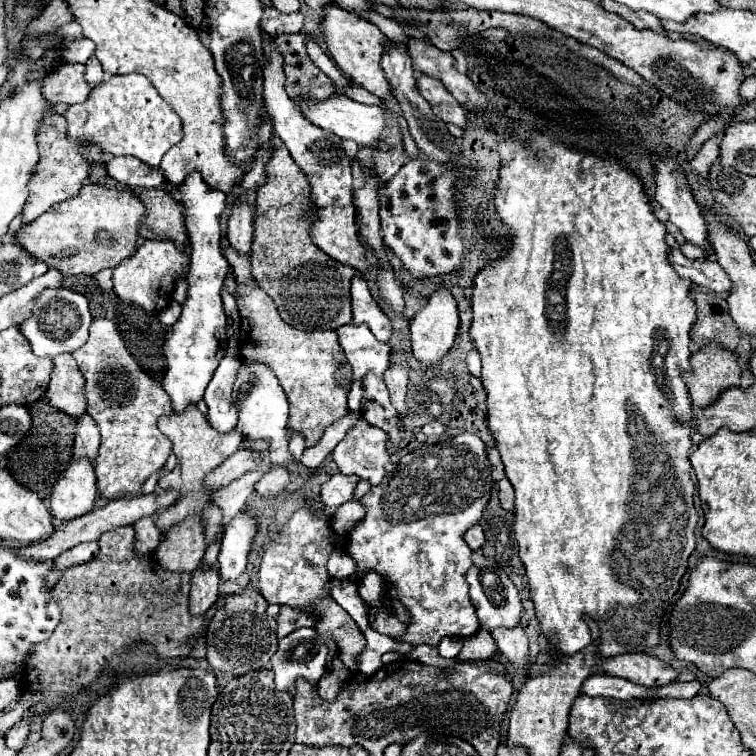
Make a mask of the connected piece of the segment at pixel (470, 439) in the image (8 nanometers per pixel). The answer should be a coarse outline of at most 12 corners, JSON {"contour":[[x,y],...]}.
{"contour":[[482,439],[404,455],[360,499],[354,575],[410,615],[398,643],[480,629],[466,581],[492,487]]}

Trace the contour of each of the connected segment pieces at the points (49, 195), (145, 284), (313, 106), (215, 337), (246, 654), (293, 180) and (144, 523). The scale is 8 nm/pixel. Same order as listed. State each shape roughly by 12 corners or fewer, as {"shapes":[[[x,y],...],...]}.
{"shapes":[[[62,115],[38,129],[24,223],[74,197],[88,179]],[[146,239],[114,269],[114,291],[162,311],[188,257]],[[346,95],[302,97],[312,125],[376,147],[386,123],[378,105]],[[200,173],[180,195],[192,245],[162,389],[198,403],[226,353],[220,253],[226,195]],[[252,585],[224,597],[206,629],[212,669],[262,669],[276,619]],[[274,131],[252,277],[302,331],[352,321],[356,271],[312,243],[308,181]],[[150,517],[134,523],[136,553],[150,555],[160,543],[160,531]]]}

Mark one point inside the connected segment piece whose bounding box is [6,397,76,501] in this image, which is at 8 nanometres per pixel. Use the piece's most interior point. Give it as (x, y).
(36, 462)

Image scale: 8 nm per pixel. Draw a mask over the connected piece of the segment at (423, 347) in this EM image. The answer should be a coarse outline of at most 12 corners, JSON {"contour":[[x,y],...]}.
{"contour":[[440,285],[410,321],[412,355],[424,371],[440,365],[460,319]]}

